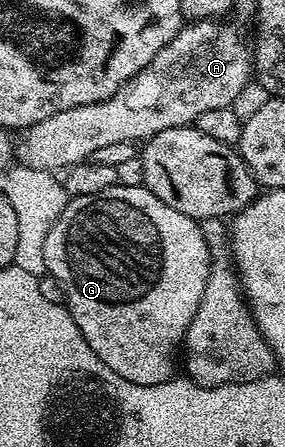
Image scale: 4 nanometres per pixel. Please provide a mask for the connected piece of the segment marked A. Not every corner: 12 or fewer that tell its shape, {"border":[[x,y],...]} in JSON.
{"border":[[218,18],[187,23],[107,100],[21,133],[54,174],[229,108],[252,48]]}

